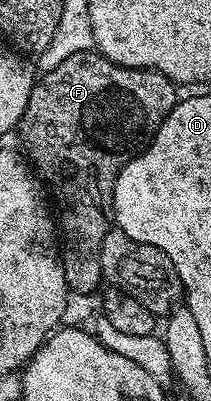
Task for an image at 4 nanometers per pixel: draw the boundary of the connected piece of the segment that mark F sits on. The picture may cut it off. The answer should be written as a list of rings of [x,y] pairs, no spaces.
[[[95,49],[66,57],[62,65],[43,72],[33,82],[28,104],[18,124],[18,132],[24,142],[23,150],[34,164],[39,178],[46,184],[58,216],[58,231],[62,236],[60,261],[64,264],[69,292],[90,295],[102,283],[104,274],[100,254],[106,233],[114,227],[112,198],[118,173],[148,146],[164,118],[176,108],[176,91],[177,84],[162,73],[145,67],[120,67]]]

